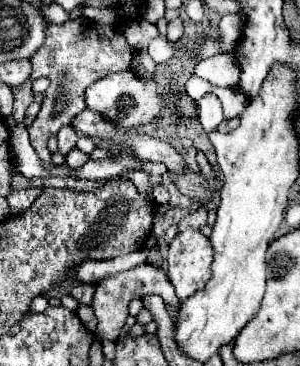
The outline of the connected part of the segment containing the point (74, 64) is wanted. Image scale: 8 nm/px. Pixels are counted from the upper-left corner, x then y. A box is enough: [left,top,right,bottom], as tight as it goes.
[29,20,135,170]

